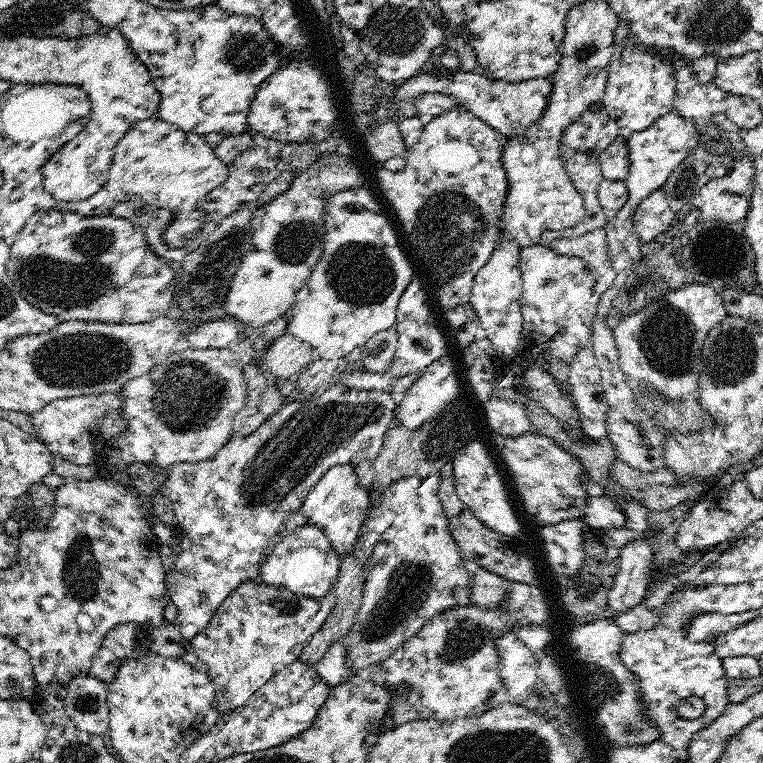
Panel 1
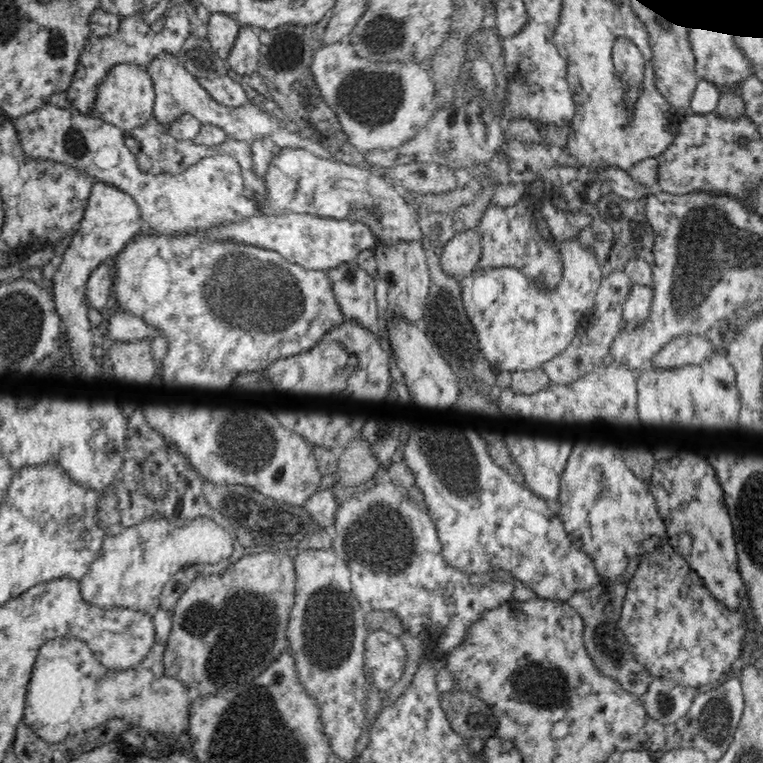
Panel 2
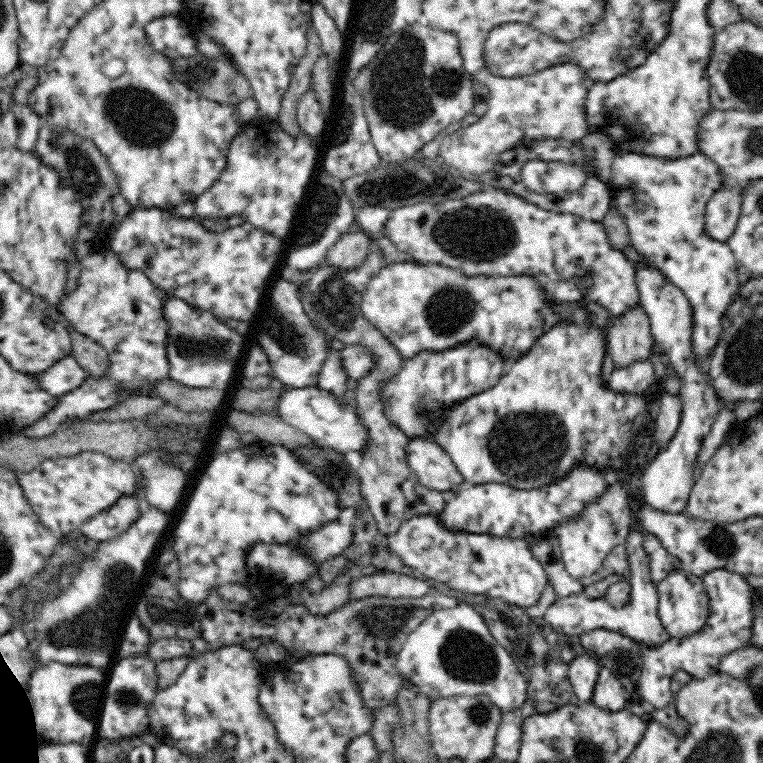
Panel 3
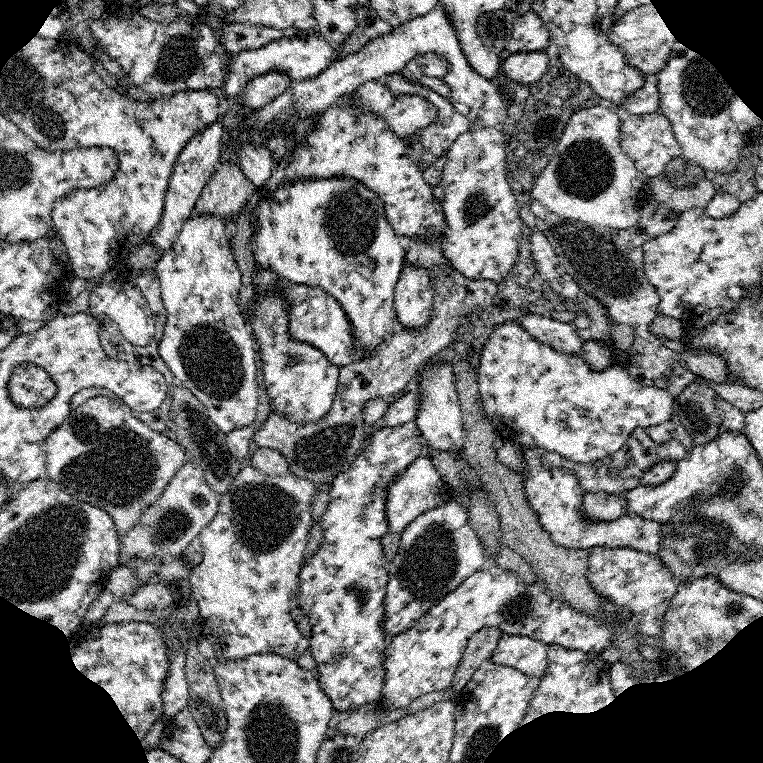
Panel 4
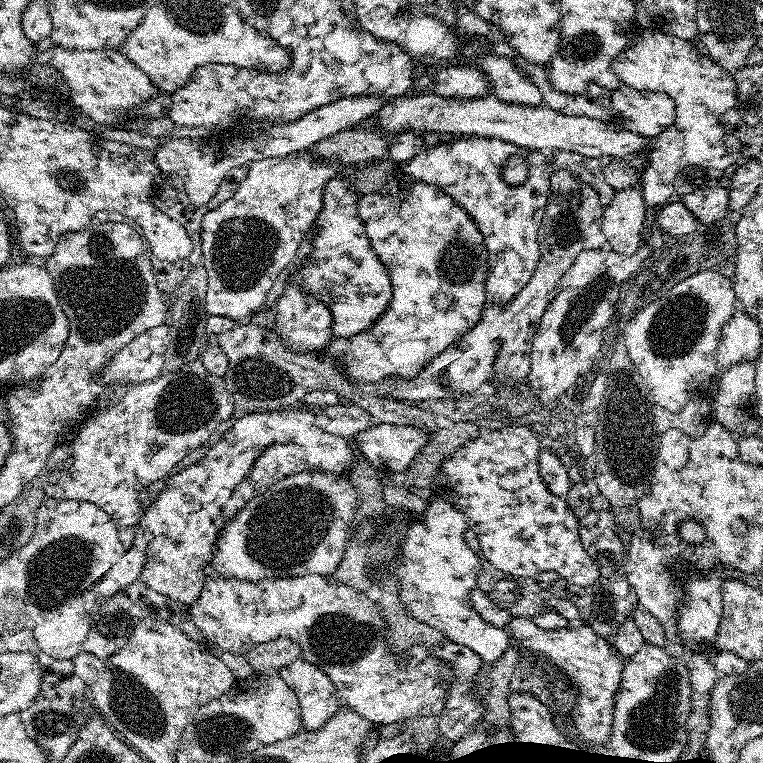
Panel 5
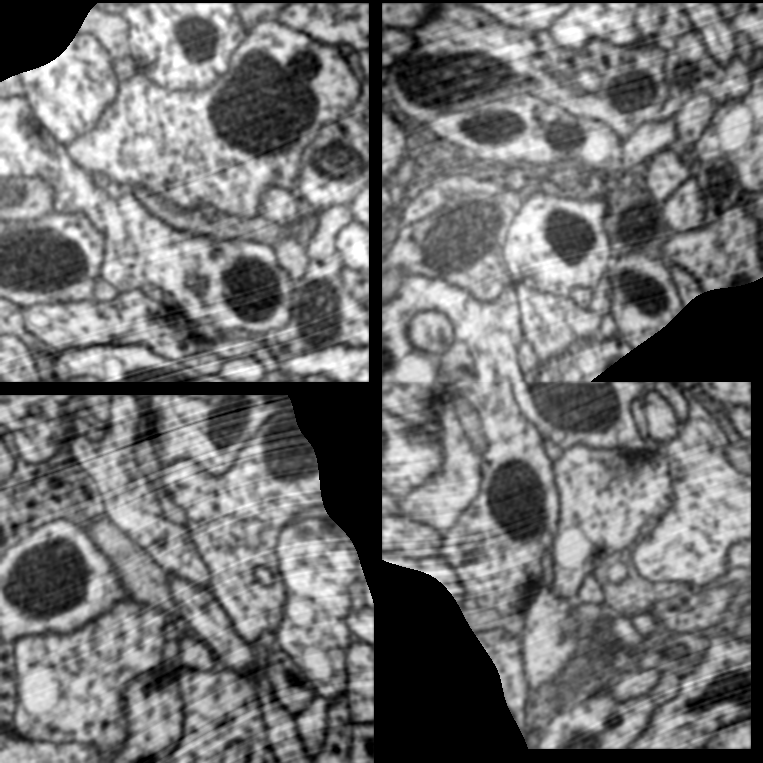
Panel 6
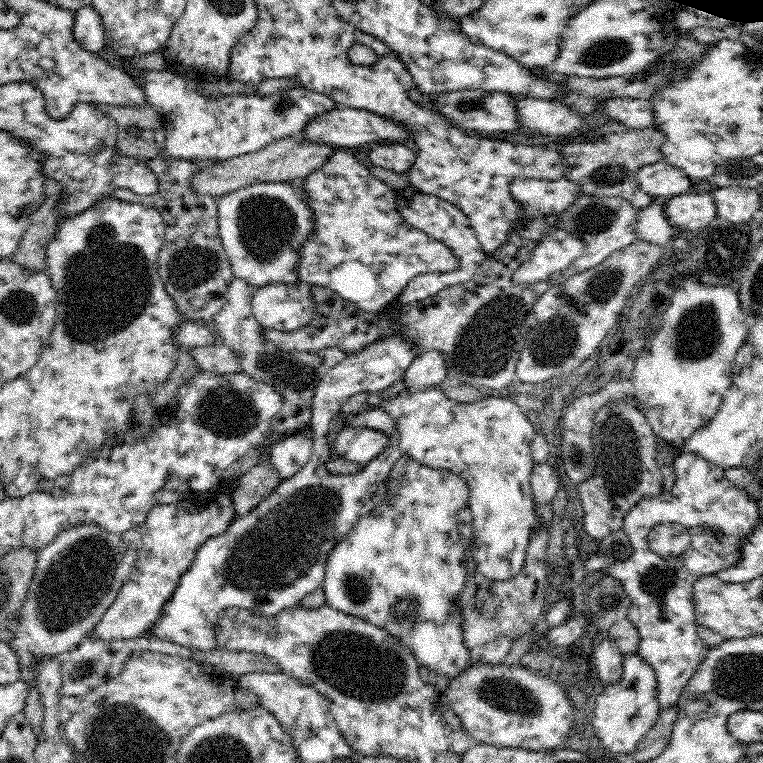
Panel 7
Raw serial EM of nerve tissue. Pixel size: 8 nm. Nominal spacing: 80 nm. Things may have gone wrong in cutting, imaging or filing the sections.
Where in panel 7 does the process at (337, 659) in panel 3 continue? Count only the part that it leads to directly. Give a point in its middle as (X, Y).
(719, 515)

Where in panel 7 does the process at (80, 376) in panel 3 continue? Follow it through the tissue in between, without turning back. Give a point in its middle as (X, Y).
(308, 720)

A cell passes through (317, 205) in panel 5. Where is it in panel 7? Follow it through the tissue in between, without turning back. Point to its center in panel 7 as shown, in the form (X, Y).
(260, 230)

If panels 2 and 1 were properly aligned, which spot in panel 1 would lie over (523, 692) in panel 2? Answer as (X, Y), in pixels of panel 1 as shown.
(69, 561)

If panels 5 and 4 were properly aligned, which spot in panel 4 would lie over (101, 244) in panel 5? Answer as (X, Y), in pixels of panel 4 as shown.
(82, 429)

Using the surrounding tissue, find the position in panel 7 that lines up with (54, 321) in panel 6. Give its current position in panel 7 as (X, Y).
(139, 604)

